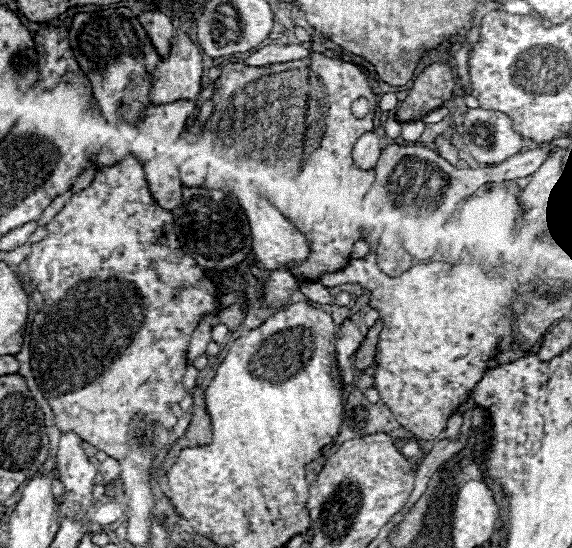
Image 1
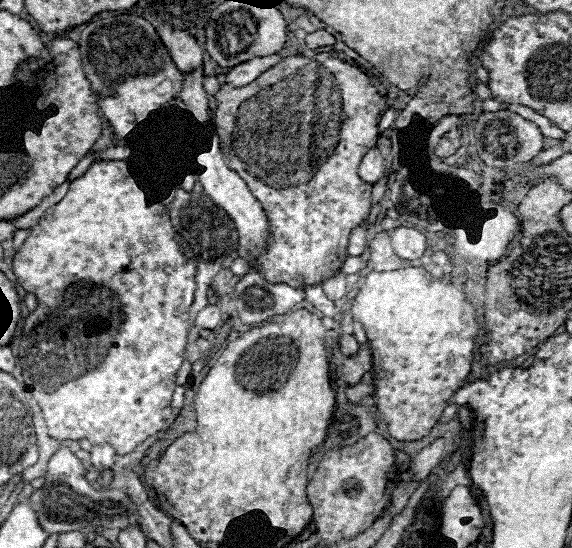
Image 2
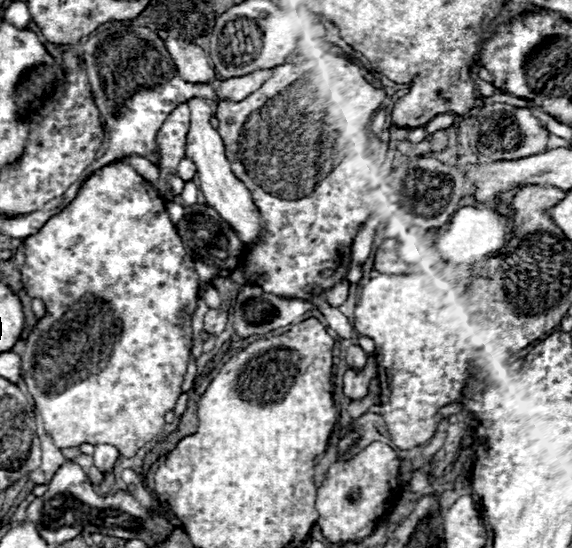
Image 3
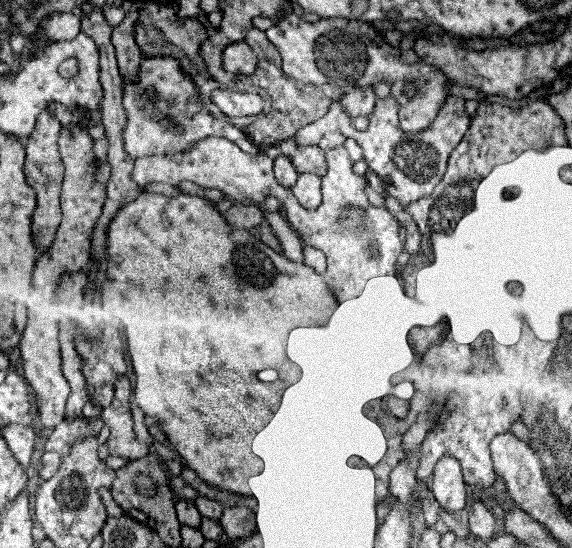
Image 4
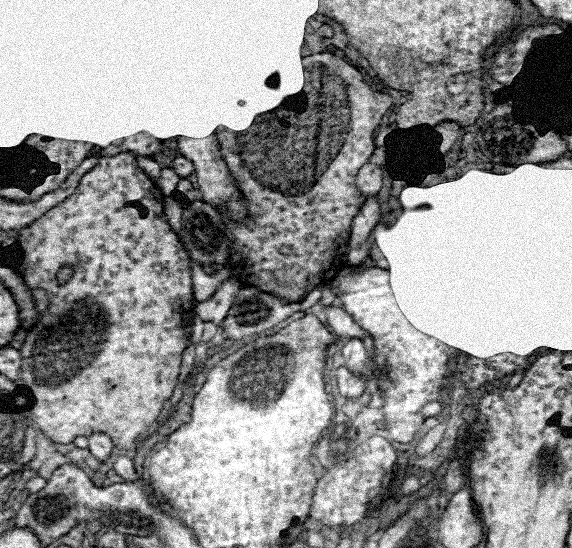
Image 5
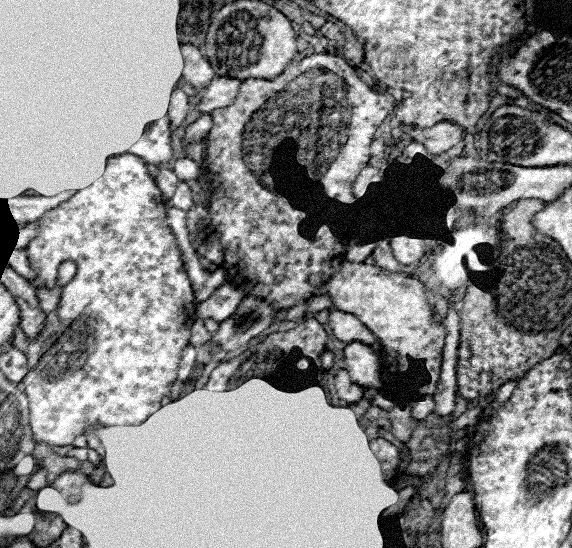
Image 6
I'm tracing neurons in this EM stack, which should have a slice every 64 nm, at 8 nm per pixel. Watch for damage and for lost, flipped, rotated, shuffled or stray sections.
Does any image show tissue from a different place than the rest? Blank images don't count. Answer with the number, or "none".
4

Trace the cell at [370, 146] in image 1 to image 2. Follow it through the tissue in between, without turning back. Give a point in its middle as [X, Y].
[371, 170]

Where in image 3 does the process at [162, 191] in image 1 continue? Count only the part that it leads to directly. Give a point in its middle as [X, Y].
[172, 141]

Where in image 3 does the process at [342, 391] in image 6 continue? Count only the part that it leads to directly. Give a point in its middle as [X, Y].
[356, 384]

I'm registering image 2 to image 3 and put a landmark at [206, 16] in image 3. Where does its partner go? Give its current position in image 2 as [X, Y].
[202, 9]

